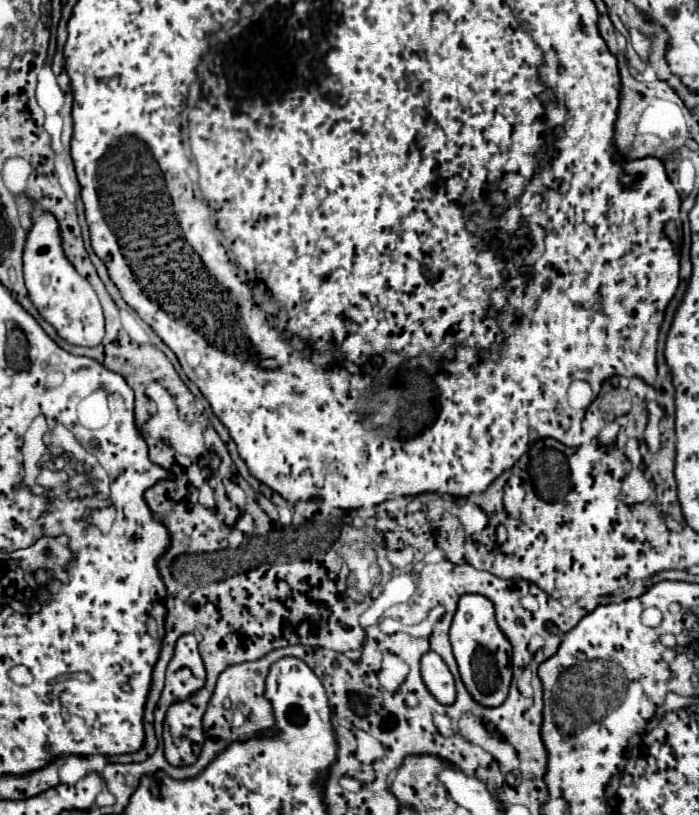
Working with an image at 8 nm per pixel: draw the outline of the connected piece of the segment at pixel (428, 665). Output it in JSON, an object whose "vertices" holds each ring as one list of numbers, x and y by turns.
{"vertices":[[428,651,422,657,422,679,438,703,442,703,442,705,454,703,454,699,456,699,454,677,452,677,448,665,442,661,442,657,436,655,434,651]]}

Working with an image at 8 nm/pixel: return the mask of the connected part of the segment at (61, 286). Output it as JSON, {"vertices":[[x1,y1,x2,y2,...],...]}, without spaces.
{"vertices":[[38,213,30,227,24,249,24,279,34,307,64,341,94,347,104,339,104,315,100,301,90,283,68,263,60,241,58,221,50,213]]}

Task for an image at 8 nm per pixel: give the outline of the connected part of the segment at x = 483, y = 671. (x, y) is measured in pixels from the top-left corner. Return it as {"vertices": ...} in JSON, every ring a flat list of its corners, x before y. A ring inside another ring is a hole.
{"vertices":[[464,595,460,599,458,611,450,627,450,643,454,649,462,683,472,695,472,699,484,707,498,707,500,703,504,703,512,679,510,667,512,645,500,631,494,615,494,605,486,597]]}

